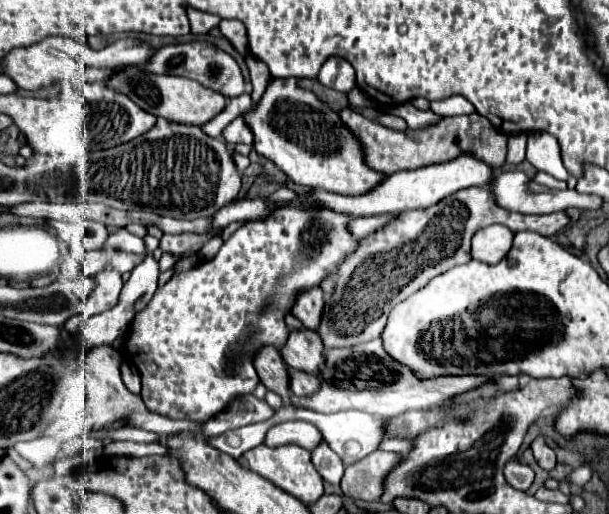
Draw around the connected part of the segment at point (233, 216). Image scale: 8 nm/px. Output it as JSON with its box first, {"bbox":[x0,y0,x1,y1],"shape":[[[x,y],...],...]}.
{"bbox":[212,197,270,229],"shape":[[[264,197],[236,201],[236,203],[228,203],[224,209],[220,209],[220,213],[214,215],[212,229],[216,229],[216,227],[224,229],[232,221],[262,221],[268,215],[270,215],[270,209],[268,209],[268,201]]]}

